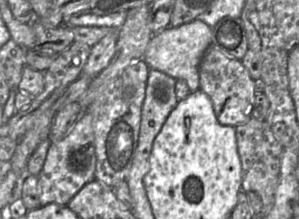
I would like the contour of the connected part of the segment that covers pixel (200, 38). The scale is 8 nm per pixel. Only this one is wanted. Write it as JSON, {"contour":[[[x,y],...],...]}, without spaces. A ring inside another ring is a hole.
{"contour":[[[196,19],[179,27],[168,27],[151,38],[143,59],[151,69],[164,72],[171,77],[184,80],[190,91],[200,88],[200,63],[212,45],[212,27]]]}

